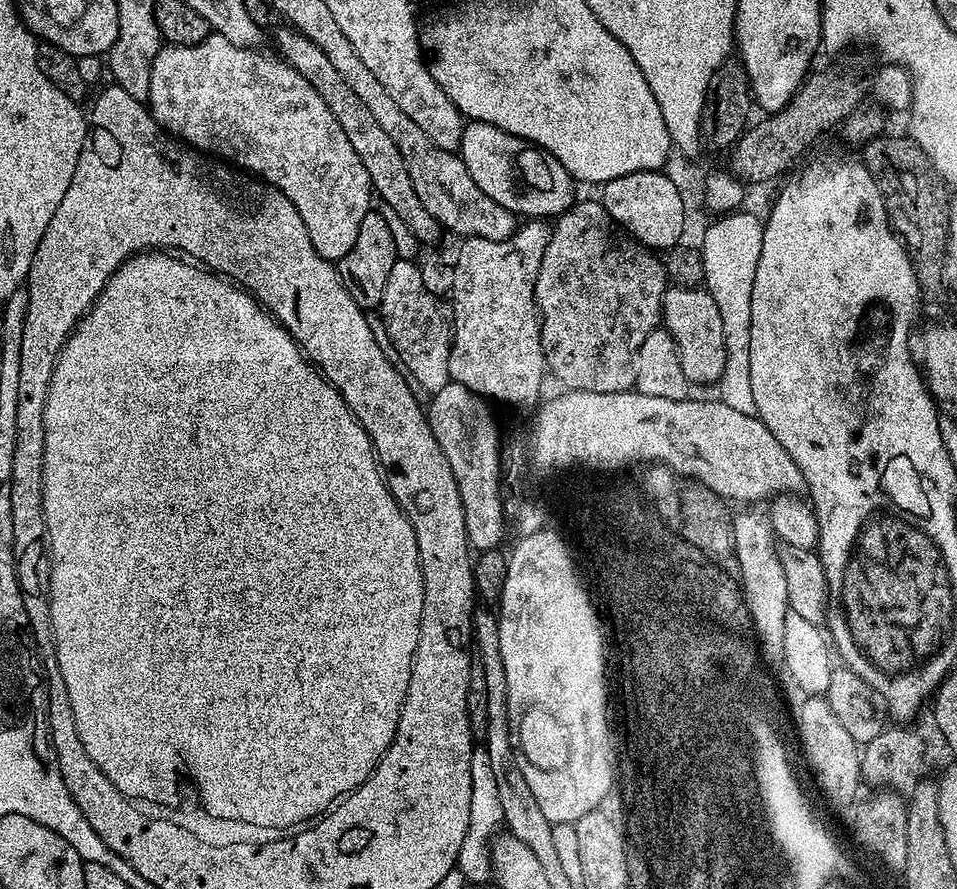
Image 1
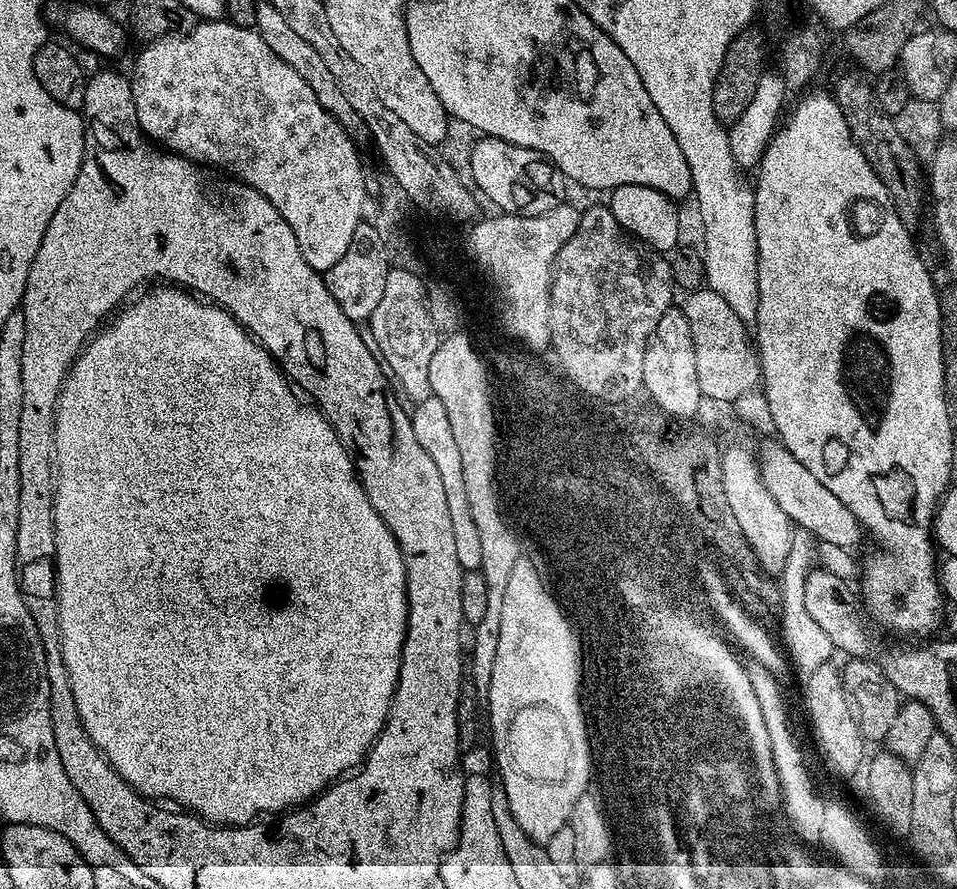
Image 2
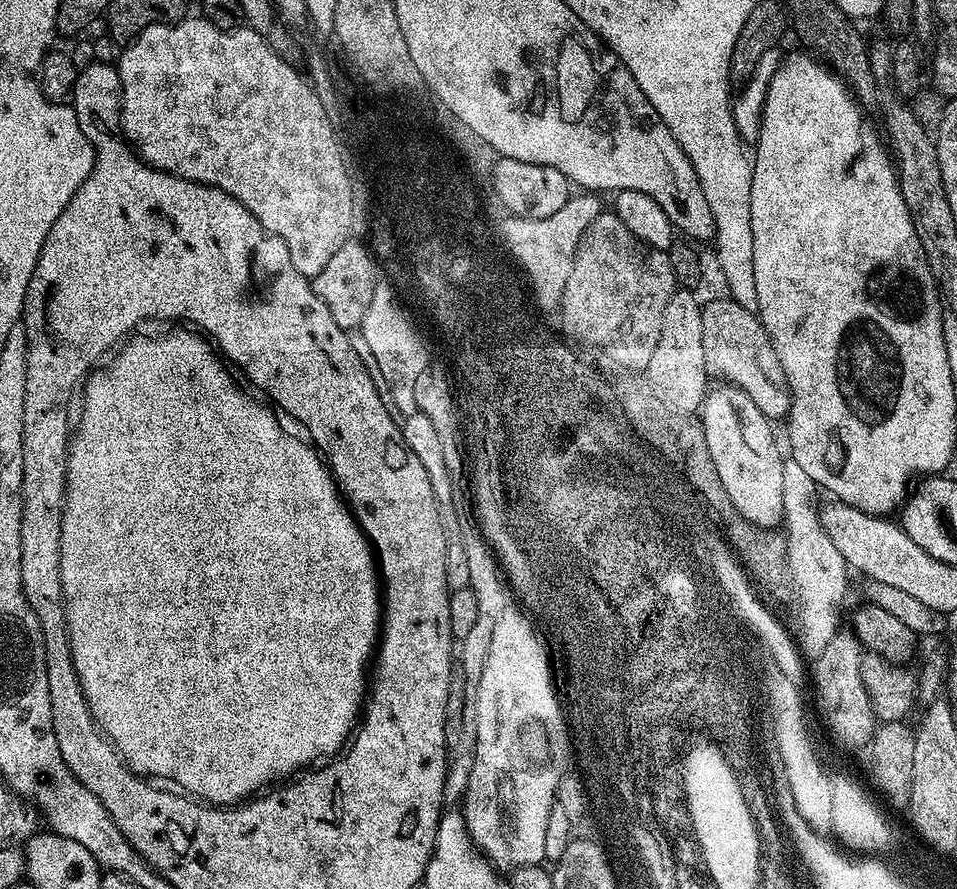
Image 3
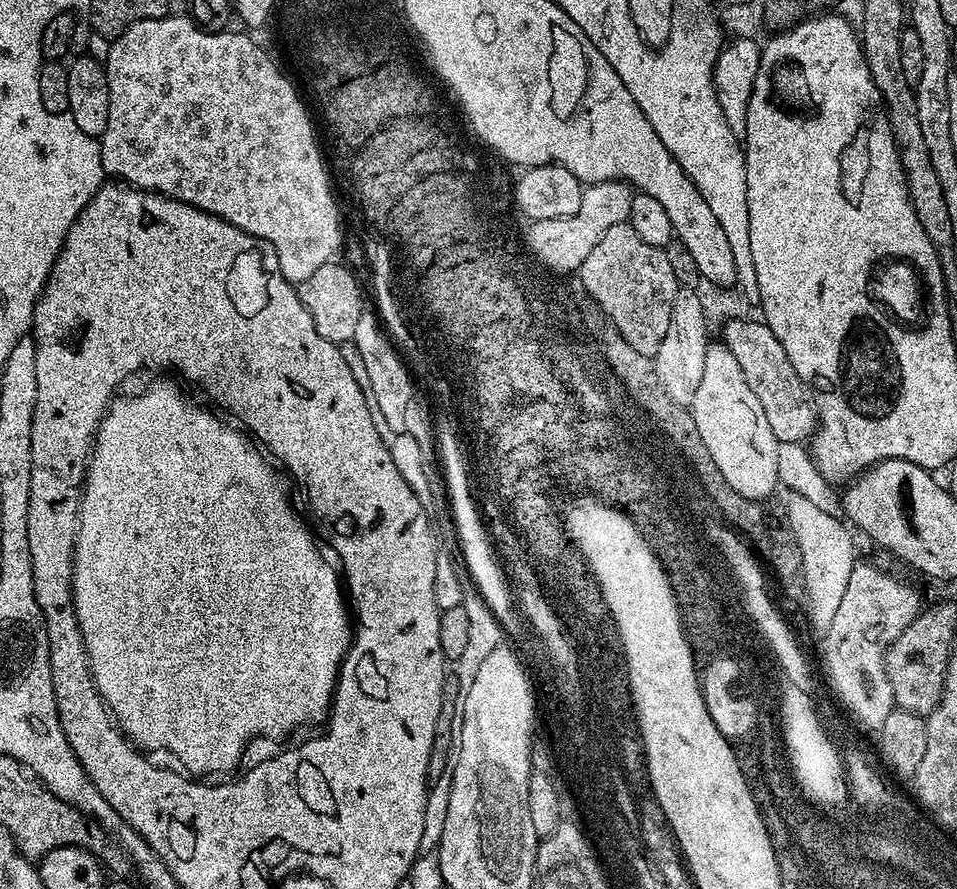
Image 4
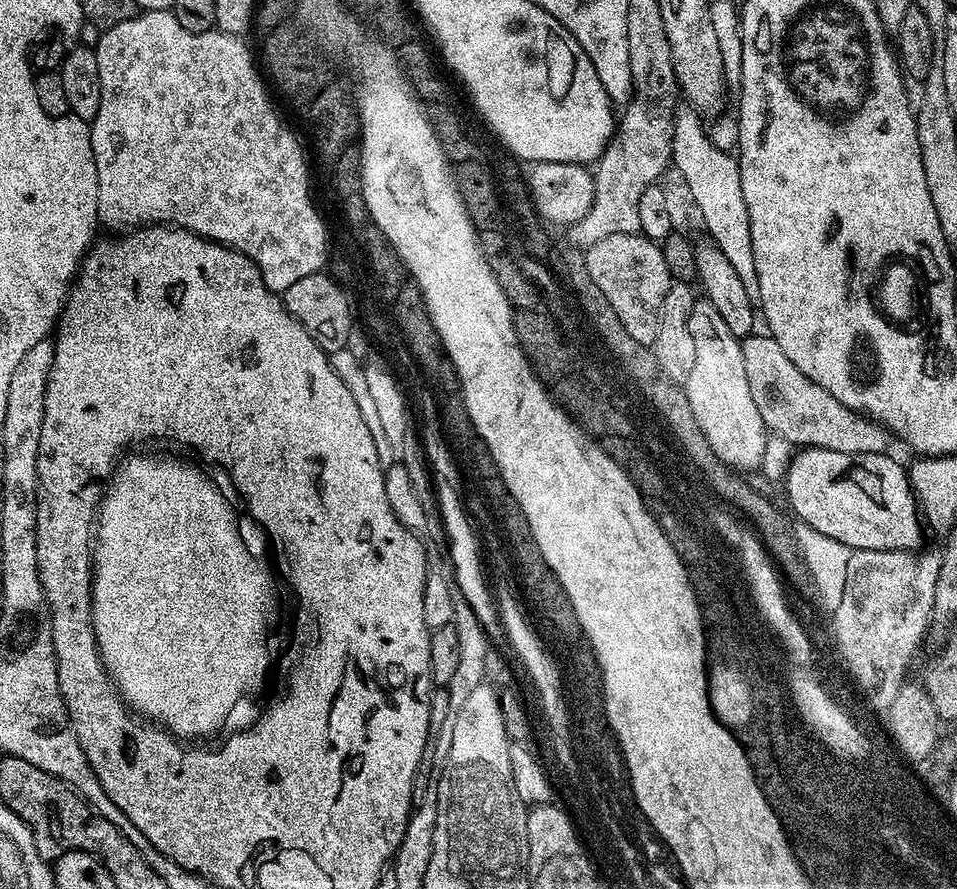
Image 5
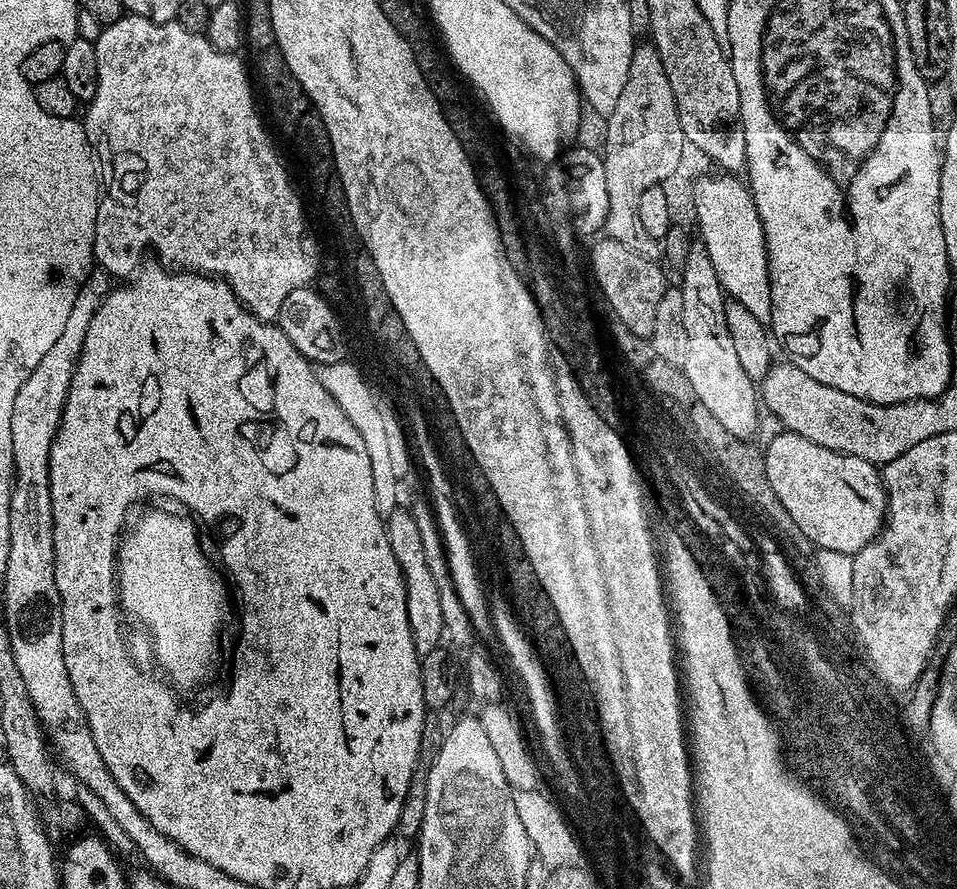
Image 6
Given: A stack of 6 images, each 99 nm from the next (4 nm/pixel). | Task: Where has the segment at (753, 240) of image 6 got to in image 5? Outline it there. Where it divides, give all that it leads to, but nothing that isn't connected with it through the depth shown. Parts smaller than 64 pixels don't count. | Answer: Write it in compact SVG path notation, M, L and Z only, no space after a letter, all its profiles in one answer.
M687 111L680 117L677 115L672 125L671 163L680 164L679 179L691 187L700 211L699 219L712 235L709 236L711 243L716 244L722 254L726 254L726 262L734 266L735 273L742 280L742 286L746 286L746 294L753 298L759 297L758 274L754 266L754 250L750 238L750 218L742 194L740 166L737 157L728 153L738 145L738 126L732 118L718 121L712 132L712 141L700 121L703 119L695 111Z

